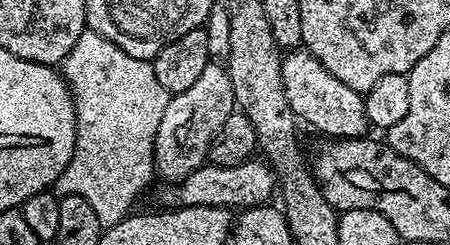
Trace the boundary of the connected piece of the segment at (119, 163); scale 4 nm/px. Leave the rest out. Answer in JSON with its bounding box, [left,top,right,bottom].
[54,28,170,226]

